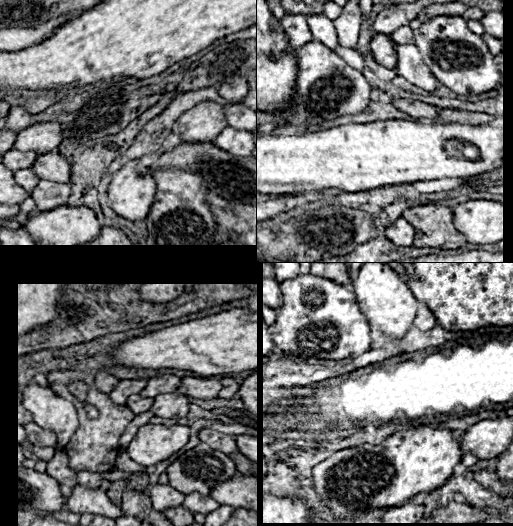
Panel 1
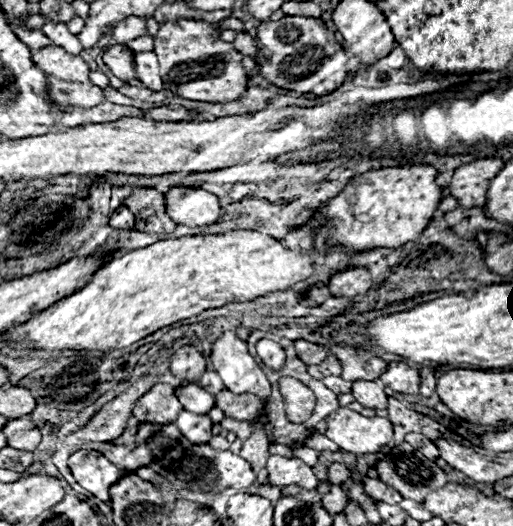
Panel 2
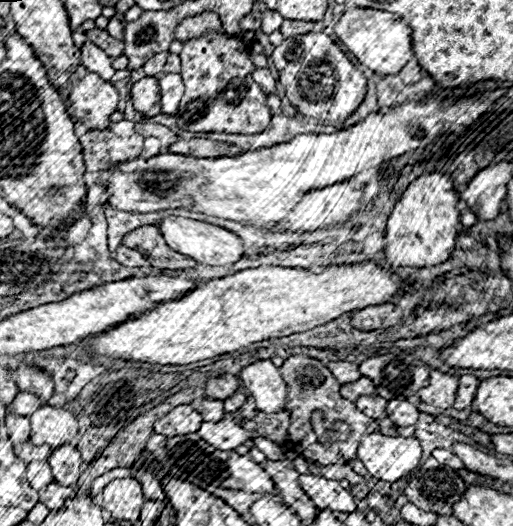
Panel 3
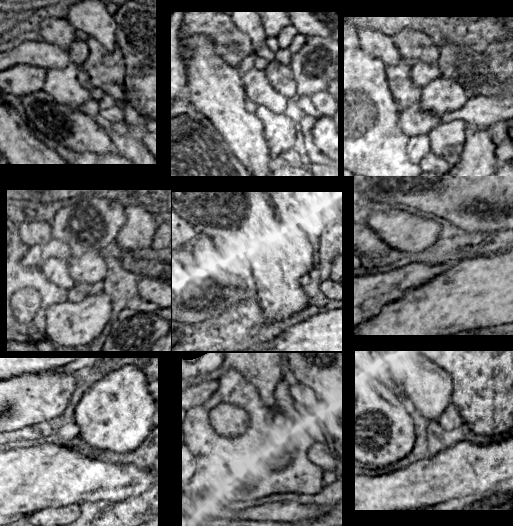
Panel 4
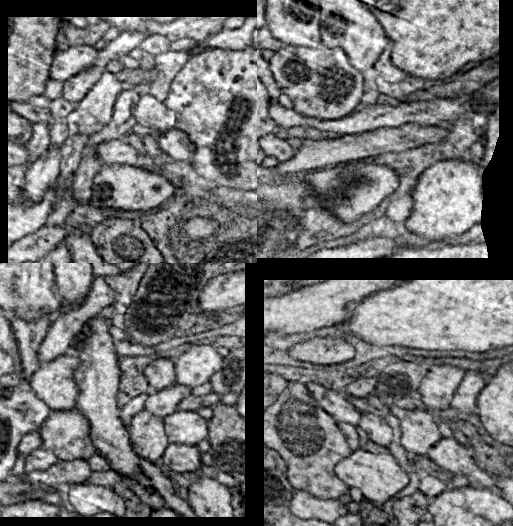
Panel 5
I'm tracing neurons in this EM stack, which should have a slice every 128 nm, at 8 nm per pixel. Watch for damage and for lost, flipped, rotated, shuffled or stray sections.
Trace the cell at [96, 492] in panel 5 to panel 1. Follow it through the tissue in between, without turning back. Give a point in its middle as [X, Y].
[132, 189]

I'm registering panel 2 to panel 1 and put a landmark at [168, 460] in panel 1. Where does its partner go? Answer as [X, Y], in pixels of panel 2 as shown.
[376, 457]

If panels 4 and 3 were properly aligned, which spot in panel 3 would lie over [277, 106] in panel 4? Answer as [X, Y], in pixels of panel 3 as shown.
[107, 68]

